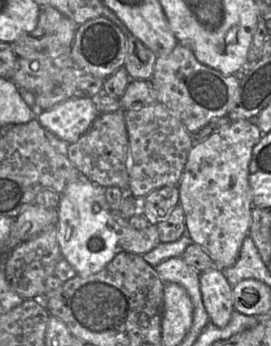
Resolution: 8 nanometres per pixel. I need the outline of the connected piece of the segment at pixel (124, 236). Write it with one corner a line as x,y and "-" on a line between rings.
111,210
110,218
118,236
119,248
124,251
143,255
161,243
155,224
149,224
142,230
135,229
128,219
124,219
119,212
114,210

